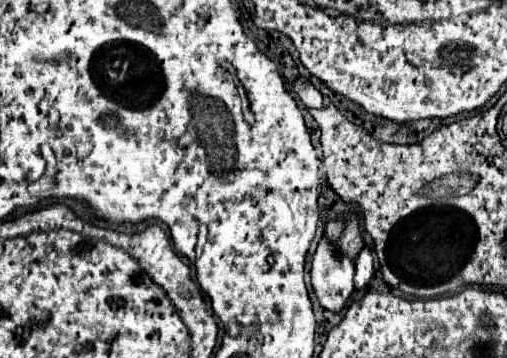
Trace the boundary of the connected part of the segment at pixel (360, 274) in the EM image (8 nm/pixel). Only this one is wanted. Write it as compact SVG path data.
M363 247L363 251L359 251L359 255L355 257L355 287L357 289L367 287L371 277L373 277L373 255L369 247Z

